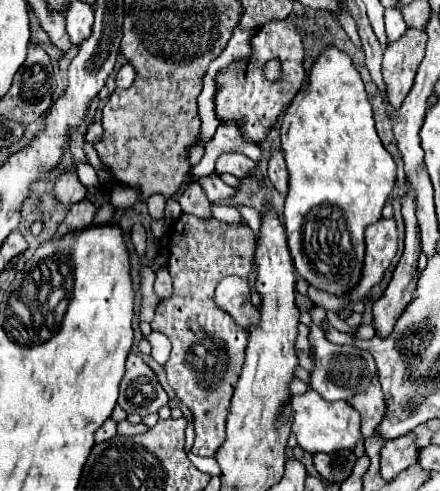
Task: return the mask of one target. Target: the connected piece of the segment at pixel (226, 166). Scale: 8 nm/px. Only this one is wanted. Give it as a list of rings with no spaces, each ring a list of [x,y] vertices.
[[[227,153],[217,159],[217,173],[231,173],[235,177],[245,177],[253,171],[255,161],[241,153]]]

